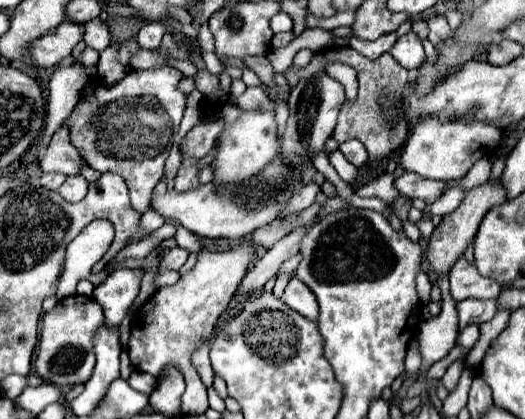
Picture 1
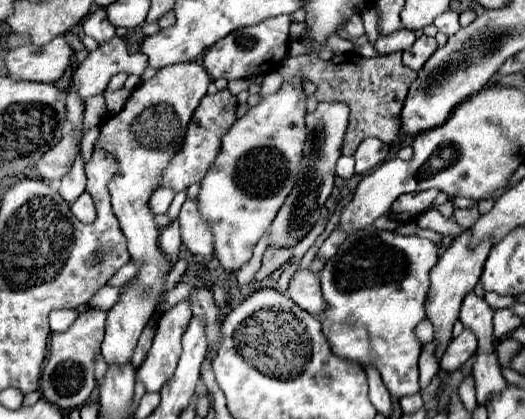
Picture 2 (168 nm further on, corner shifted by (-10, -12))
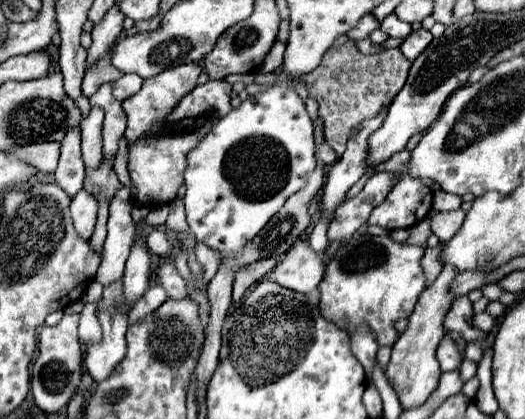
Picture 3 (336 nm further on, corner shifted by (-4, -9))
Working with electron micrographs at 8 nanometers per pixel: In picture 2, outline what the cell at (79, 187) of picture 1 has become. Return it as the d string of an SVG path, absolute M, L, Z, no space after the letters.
M84 192L74 204L72 204L72 212L74 216L84 222L84 224L92 224L96 220L96 208L92 202L92 196L88 192Z

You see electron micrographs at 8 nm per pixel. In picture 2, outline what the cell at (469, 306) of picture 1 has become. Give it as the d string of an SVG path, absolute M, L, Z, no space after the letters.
M464 330L458 338L452 338L450 346L444 352L444 358L440 362L440 368L444 372L454 372L458 370L470 356L474 356L476 350L476 336L470 330Z

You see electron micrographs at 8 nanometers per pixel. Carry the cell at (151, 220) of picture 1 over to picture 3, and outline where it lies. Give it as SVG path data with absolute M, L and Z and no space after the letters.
M92 281L92 283L88 285L82 301L84 301L84 303L88 303L88 301L98 301L98 299L102 297L102 289L104 289L104 287L102 287L98 281Z

